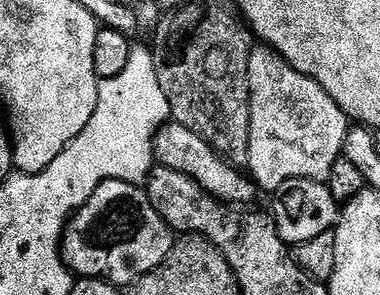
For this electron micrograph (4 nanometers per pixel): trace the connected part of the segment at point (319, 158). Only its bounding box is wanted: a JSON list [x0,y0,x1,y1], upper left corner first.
[246,46,349,194]

